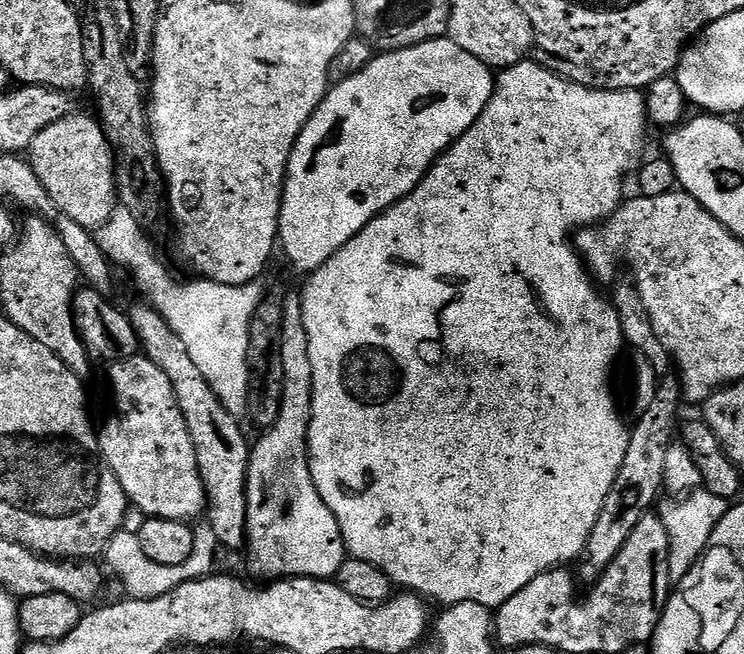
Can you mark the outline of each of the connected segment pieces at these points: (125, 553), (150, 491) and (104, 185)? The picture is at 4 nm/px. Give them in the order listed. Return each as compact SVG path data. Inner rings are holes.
M206 522L195 525L192 557L178 566L162 566L158 562L150 562L150 558L146 558L146 554L142 554L139 535L135 531L128 531L121 530L113 536L111 542L104 547L102 560L105 565L108 563L116 571L117 578L124 583L124 588L128 591L125 593L131 599L149 600L150 598L158 598L162 594L182 586L182 582L190 582L203 576L213 575L215 568L212 567L216 564L218 545L214 538L214 530L210 530L210 526Z
M143 354L132 356L128 360L121 360L111 365L110 372L112 372L112 413L104 420L104 425L99 425L98 439L100 441L100 455L108 469L116 475L116 478L125 495L128 496L129 505L133 509L136 508L140 512L145 512L145 517L151 518L157 516L158 518L166 518L167 520L183 520L185 522L192 522L197 519L196 515L203 513L206 508L206 501L204 499L204 487L202 486L202 478L198 470L198 458L196 451L192 445L190 434L186 430L186 422L182 418L182 410L178 410L178 402L174 398L174 386L170 386L170 378L166 378L166 374L162 374L162 370L158 370L158 366L153 360L148 359Z
M73 114L54 122L54 126L46 126L38 138L34 138L30 149L30 163L34 174L38 174L38 182L50 194L56 204L57 213L63 219L78 222L78 226L95 230L108 221L112 209L118 203L116 195L116 161L112 158L112 147L103 130L100 129L99 119Z

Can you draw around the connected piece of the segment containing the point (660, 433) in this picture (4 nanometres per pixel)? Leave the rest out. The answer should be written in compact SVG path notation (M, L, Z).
M661 379L657 383L656 391L647 397L648 405L640 412L636 425L631 425L628 434L628 444L624 448L622 466L618 466L618 478L610 486L606 494L606 502L602 502L602 510L598 510L598 522L590 530L590 538L586 542L580 564L578 580L591 586L600 579L600 575L610 566L614 558L626 546L626 538L638 526L644 516L649 515L656 495L664 488L664 463L666 450L674 442L672 431L676 428L676 415L682 405L682 389L679 379Z

